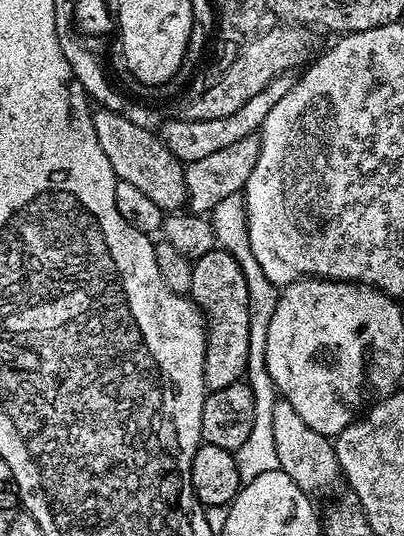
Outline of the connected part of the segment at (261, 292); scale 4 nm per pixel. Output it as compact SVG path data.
M230 194L229 197L225 197L209 213L209 218L213 225L216 244L238 261L245 277L245 283L249 288L249 357L246 358L245 381L253 391L253 428L245 444L234 452L239 480L244 484L253 481L262 473L279 470L277 447L273 440L273 405L277 398L277 392L272 383L272 378L269 377L268 367L265 365L265 348L269 323L273 319L273 312L277 307L281 291L275 283L269 281L265 273L261 272L261 265L253 256L253 249L249 246L247 211L244 209L242 194Z

